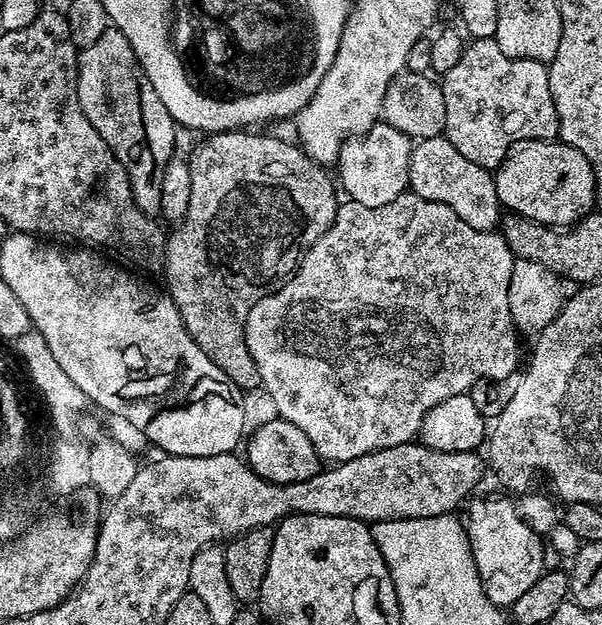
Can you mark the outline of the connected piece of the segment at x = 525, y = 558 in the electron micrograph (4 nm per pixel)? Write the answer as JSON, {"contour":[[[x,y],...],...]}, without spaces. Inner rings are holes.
{"contour":[[[486,500],[479,519],[466,514],[464,530],[470,542],[474,564],[481,577],[486,599],[500,609],[513,605],[529,591],[545,571],[545,545],[542,536],[535,533],[518,512],[518,508],[503,500]]]}

